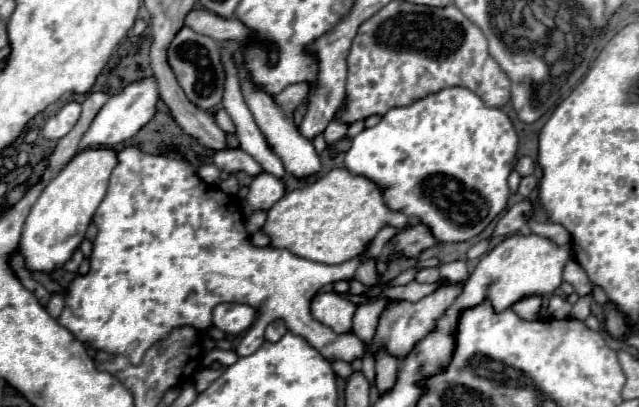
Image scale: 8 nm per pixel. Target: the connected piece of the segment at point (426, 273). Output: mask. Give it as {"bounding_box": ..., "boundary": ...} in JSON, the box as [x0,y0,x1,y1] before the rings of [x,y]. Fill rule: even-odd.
{"bounding_box":[416,267,440,283],"boundary":[[[430,267],[430,269],[422,269],[416,275],[418,283],[436,283],[440,279],[440,271],[438,267]]]}

